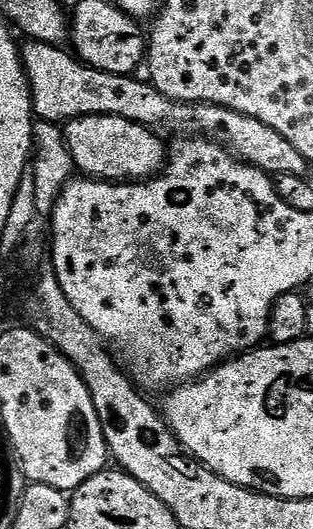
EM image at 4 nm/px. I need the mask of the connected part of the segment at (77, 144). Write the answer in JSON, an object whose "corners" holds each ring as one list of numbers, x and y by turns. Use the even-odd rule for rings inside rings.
{"corners":[[113,114,76,117,63,125,77,171,99,181,143,181,155,177,167,163,167,145,147,126]]}

